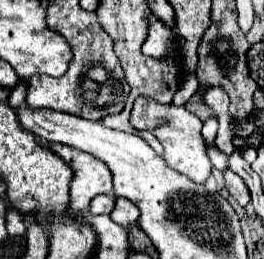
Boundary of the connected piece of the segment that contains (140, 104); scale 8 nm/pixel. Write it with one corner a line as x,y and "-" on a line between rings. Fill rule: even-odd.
138,96
136,102
134,102
134,108
132,108
130,124
136,130
148,130
148,132
152,132
160,140
160,144
164,146
164,160
176,172
188,176
196,184
202,184
210,176
212,164
208,160
204,138
200,134
202,120
196,114
192,114
190,110
186,110
186,106
158,104
152,98

